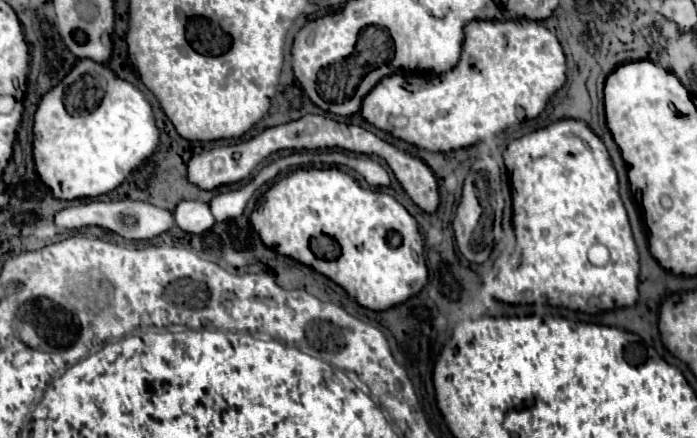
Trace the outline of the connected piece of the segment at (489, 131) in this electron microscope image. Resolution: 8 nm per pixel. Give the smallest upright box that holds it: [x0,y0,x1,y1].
[362,18,566,152]

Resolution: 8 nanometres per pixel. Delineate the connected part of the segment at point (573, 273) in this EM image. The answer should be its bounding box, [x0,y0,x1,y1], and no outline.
[492,118,638,314]

